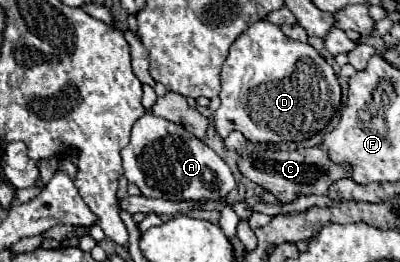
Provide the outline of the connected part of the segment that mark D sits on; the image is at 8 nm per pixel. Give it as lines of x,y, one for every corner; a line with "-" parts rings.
259,20
251,24
231,46
227,60
221,68
221,106
215,112
215,128
221,138
239,130
251,142
299,142
325,128
341,104
341,86
333,68
325,58
307,42
287,38
279,26

